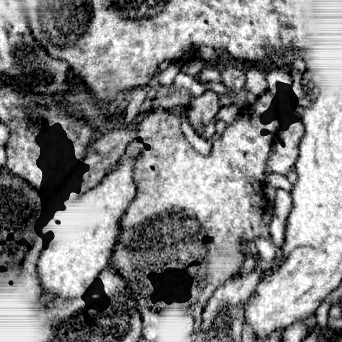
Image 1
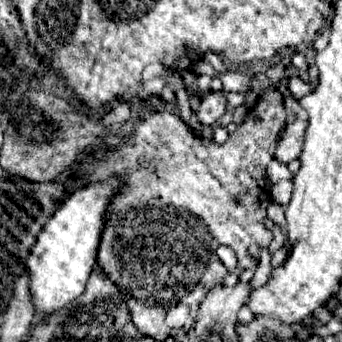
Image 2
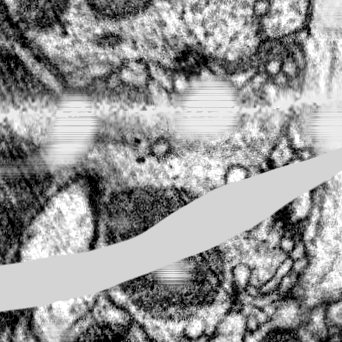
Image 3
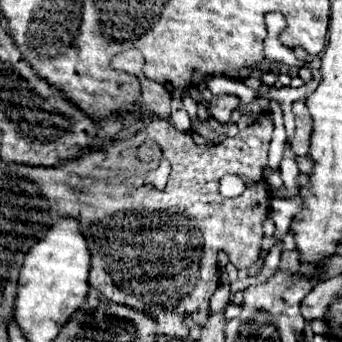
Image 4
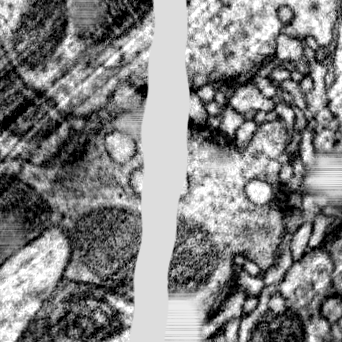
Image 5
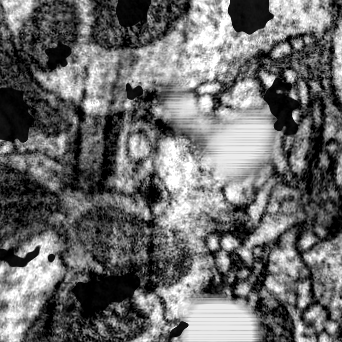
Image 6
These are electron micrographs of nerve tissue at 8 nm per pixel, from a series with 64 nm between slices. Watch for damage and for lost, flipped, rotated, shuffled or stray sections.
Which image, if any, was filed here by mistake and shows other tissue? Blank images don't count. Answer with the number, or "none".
none

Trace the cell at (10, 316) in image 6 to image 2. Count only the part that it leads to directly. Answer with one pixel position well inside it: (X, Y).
(58, 267)

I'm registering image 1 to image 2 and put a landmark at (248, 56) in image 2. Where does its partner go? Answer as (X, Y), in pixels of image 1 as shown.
(250, 56)

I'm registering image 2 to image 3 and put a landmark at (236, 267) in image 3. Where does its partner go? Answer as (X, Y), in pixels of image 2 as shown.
(224, 248)

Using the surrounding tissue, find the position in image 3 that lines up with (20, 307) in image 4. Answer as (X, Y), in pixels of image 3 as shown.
(26, 320)

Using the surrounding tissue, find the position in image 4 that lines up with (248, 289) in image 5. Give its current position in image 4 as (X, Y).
(229, 286)

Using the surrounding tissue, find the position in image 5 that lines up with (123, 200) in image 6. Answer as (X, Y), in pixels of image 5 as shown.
(112, 198)

